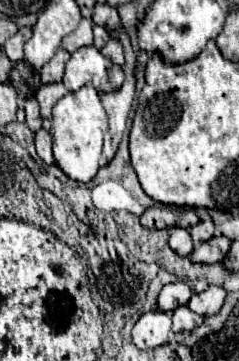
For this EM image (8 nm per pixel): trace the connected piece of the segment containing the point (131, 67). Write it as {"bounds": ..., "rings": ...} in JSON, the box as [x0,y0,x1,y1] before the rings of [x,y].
{"bounds":[102,29,136,161],"rings":[[[119,29],[110,32],[112,38],[119,39],[124,47],[125,72],[124,85],[120,87],[120,91],[110,91],[108,95],[102,95],[102,105],[110,117],[110,129],[104,137],[104,157],[110,161],[116,155],[118,143],[122,139],[122,133],[126,129],[126,121],[128,121],[128,113],[132,107],[132,101],[135,96],[135,62],[136,54],[132,48],[130,37],[125,29]]]}

